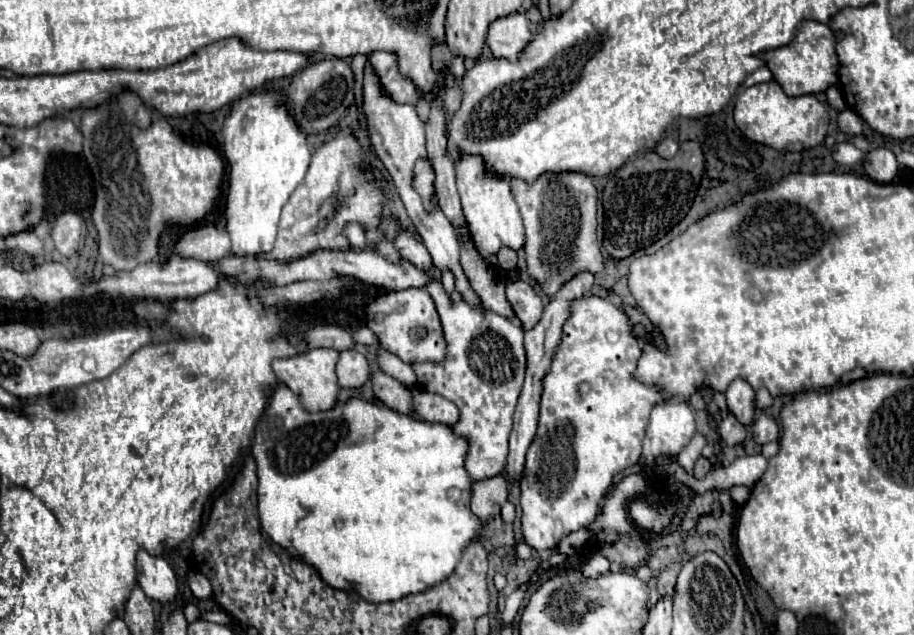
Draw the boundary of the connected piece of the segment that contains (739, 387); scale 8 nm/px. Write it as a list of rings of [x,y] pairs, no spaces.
[[[735,380],[725,392],[727,406],[735,414],[735,418],[743,424],[749,426],[755,414],[755,390],[745,382],[745,380]]]

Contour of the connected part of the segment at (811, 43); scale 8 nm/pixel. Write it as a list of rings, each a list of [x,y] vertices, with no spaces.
[[[805,20],[799,26],[797,36],[783,48],[769,50],[761,54],[767,62],[767,68],[773,72],[775,80],[783,86],[787,96],[801,96],[801,94],[819,94],[825,92],[829,86],[839,84],[837,76],[837,52],[835,52],[835,32],[821,22]]]

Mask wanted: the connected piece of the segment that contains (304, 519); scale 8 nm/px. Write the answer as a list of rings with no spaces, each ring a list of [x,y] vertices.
[[[279,384],[273,392],[273,398],[269,402],[269,408],[265,410],[255,442],[253,442],[253,458],[257,462],[257,476],[259,476],[259,518],[261,518],[261,528],[269,534],[269,538],[279,544],[283,550],[287,550],[289,556],[313,566],[317,574],[321,576],[323,582],[337,590],[357,590],[365,600],[369,602],[389,602],[389,600],[399,600],[407,594],[417,594],[427,590],[429,586],[435,586],[437,582],[445,580],[461,560],[461,550],[467,546],[479,528],[483,528],[481,520],[475,518],[475,514],[469,508],[469,498],[471,498],[471,480],[469,474],[465,472],[465,450],[467,442],[465,438],[453,434],[449,426],[441,424],[431,424],[423,422],[411,416],[397,414],[395,410],[389,410],[379,402],[365,402],[359,398],[353,398],[345,404],[337,404],[335,408],[327,412],[315,412],[311,414],[311,424],[309,424],[309,412],[301,406],[299,398],[285,386]]]

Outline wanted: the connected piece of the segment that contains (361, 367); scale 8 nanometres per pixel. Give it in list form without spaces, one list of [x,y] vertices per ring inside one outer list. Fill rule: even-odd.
[[[345,350],[339,354],[337,378],[341,388],[359,388],[371,376],[369,360],[357,350]]]

